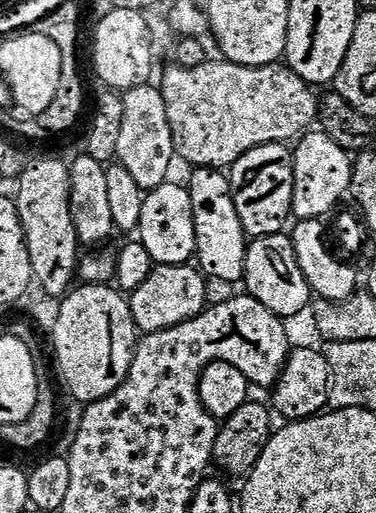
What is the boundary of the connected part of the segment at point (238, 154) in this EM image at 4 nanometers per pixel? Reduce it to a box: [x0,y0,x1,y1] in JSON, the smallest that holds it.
[158,58,318,169]

